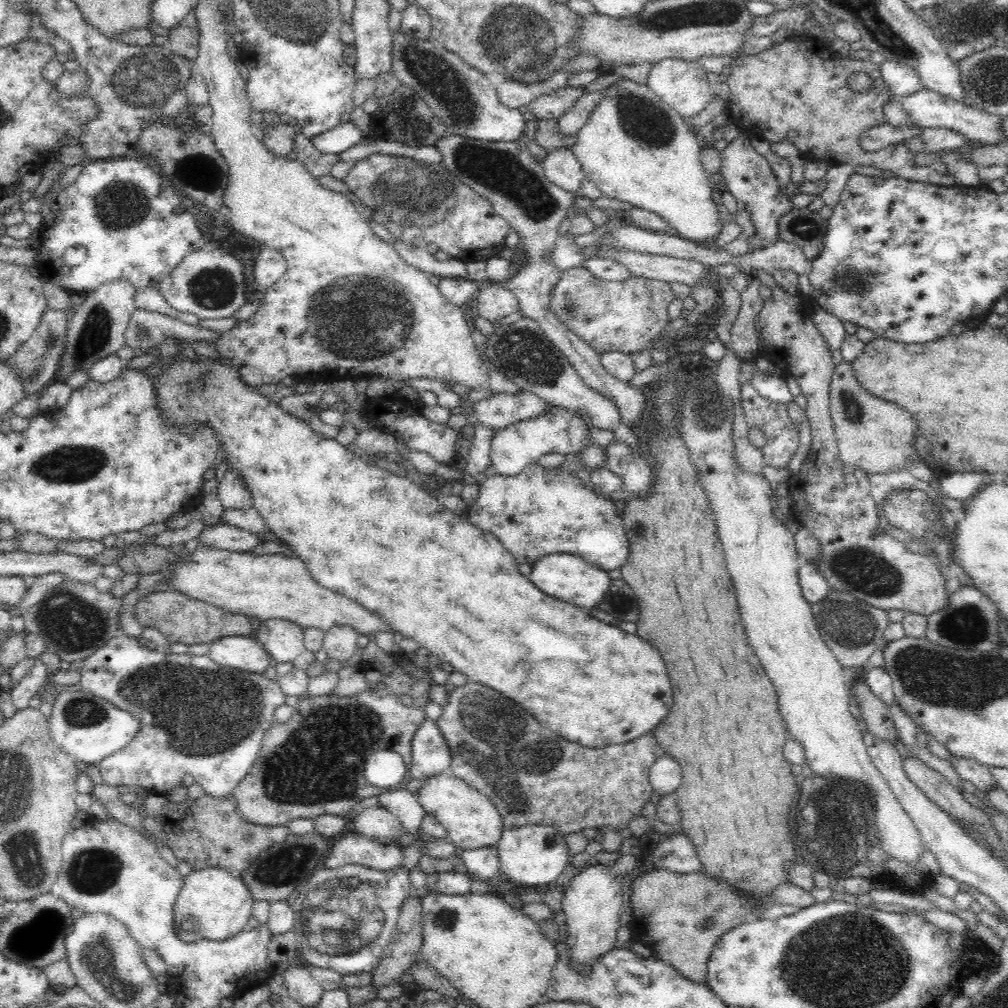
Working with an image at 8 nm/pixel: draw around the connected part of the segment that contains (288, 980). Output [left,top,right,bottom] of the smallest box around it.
[282,964,322,1007]

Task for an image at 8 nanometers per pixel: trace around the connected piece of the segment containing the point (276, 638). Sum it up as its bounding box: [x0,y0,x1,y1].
[253,619,305,663]

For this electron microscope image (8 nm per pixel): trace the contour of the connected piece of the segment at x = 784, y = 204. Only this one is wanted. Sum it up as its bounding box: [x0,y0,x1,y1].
[719,136,794,244]

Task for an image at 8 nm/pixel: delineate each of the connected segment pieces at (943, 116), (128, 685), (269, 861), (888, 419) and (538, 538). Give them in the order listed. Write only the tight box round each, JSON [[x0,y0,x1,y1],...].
[[900,88,1004,144],[78,631,285,799],[240,832,332,903],[829,363,918,475],[465,463,629,571]]

